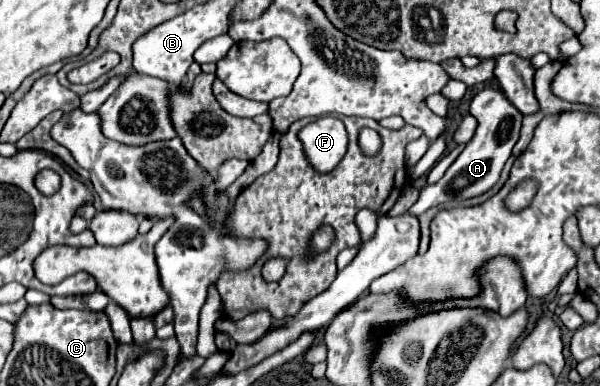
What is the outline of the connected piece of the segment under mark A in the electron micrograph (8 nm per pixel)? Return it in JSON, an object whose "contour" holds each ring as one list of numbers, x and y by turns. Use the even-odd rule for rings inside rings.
{"contour":[[497,89,479,91,471,101,469,113,479,121,473,139,465,145,465,149,455,159,455,163,445,171,445,175,435,185,427,185,421,191,419,201,409,209,409,213,421,215,431,207,479,197,499,181,501,169,503,169,505,161,509,159,513,145,519,139,519,129,521,129,521,117,523,115,507,101,505,93,497,91]]}

